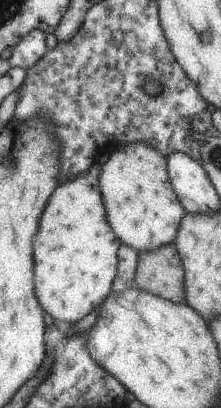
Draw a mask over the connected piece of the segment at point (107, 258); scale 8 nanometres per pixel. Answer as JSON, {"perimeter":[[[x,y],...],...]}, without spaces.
{"perimeter":[[[92,163],[88,173],[76,176],[76,179],[64,179],[60,183],[44,211],[39,217],[38,231],[34,235],[33,282],[34,293],[44,313],[53,320],[75,324],[84,315],[97,309],[103,299],[111,293],[111,283],[116,275],[117,249],[121,241],[114,235],[106,219],[105,209],[99,192],[98,176],[101,163]]]}

